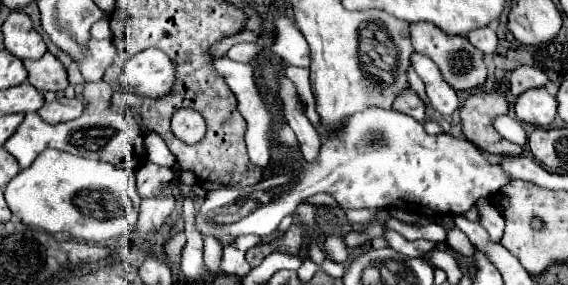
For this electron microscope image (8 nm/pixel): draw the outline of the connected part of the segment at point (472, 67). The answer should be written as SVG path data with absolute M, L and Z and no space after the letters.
M414 23L410 27L410 35L412 35L412 45L414 45L416 53L430 57L438 65L444 81L452 89L456 89L456 91L468 91L468 89L480 87L486 81L486 77L488 77L488 65L484 61L484 53L478 51L466 39L466 35L448 35L442 29L438 29L434 23Z

